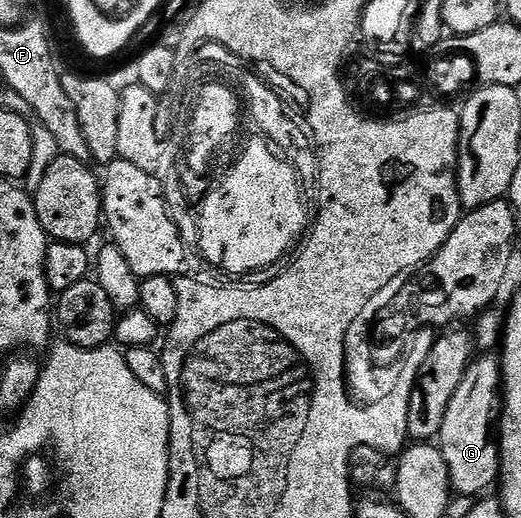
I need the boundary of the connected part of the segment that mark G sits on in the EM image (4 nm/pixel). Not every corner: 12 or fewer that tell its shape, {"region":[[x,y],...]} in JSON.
{"region":[[469,362],[439,448],[454,494],[498,484],[501,362]]}

